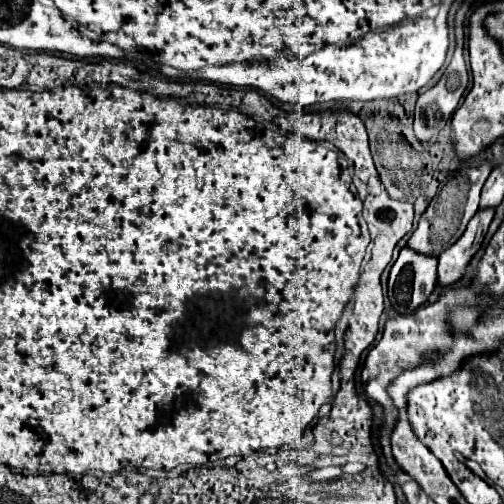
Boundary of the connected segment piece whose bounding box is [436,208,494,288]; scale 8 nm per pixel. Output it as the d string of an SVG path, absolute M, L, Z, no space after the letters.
M492 208L478 210L476 218L472 218L472 222L468 224L468 230L460 236L460 240L456 244L452 244L448 250L444 250L444 254L440 254L436 286L440 286L440 288L454 286L464 276L466 266L470 264L472 256L482 246L482 240L488 232L492 218L494 218Z

